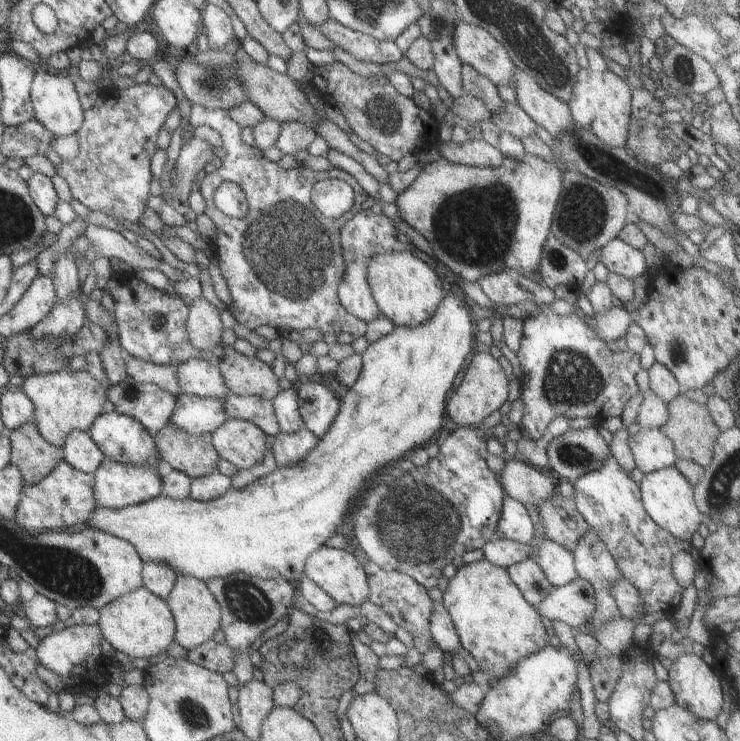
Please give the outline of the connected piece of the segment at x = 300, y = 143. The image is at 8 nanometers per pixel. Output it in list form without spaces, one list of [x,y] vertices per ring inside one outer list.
[[[283,122],[280,124],[274,146],[282,155],[295,158],[298,151],[307,150],[315,136],[309,126],[303,126],[300,122]]]

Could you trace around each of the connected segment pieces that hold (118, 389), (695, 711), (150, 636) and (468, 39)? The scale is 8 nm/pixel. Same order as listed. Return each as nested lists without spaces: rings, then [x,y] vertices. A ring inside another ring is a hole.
[[[125,376],[123,380],[119,380],[117,384],[108,386],[105,392],[105,398],[111,404],[112,411],[123,416],[129,416],[133,420],[137,420],[151,437],[155,436],[161,428],[164,428],[171,418],[171,412],[175,408],[175,398],[173,394],[161,390],[152,383],[137,383],[129,376]]]
[[[689,651],[672,659],[672,664],[667,670],[667,684],[673,692],[673,703],[687,712],[691,712],[699,720],[714,720],[722,708],[722,691],[719,682],[722,678],[707,666],[702,658]]]
[[[142,586],[105,604],[98,611],[96,626],[102,638],[115,650],[116,655],[127,658],[148,659],[164,653],[173,642],[173,634],[175,634],[173,618],[164,600],[154,596]]]
[[[457,21],[451,32],[451,44],[457,59],[471,66],[479,76],[485,76],[496,89],[501,85],[512,88],[511,78],[515,74],[513,62],[489,32]]]

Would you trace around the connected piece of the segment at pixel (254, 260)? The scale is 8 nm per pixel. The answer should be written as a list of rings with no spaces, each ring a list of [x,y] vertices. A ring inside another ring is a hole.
[[[191,105],[188,108],[187,124],[189,129],[196,126],[207,126],[215,130],[221,140],[221,148],[225,154],[221,158],[221,165],[209,174],[201,174],[198,177],[199,193],[205,202],[205,214],[213,226],[215,226],[215,238],[210,246],[214,256],[217,257],[217,268],[221,278],[225,280],[227,292],[232,297],[234,309],[231,312],[238,324],[243,325],[251,331],[259,326],[271,327],[280,335],[286,335],[291,330],[315,329],[320,333],[340,332],[347,333],[353,339],[365,335],[366,324],[357,320],[355,316],[348,314],[341,308],[336,298],[336,289],[343,277],[344,262],[339,246],[339,232],[343,224],[355,216],[360,210],[361,203],[368,198],[357,184],[355,178],[345,174],[343,170],[331,169],[324,172],[313,172],[303,166],[295,166],[291,170],[283,170],[275,162],[269,162],[262,152],[243,144],[240,140],[240,128],[229,118],[223,110],[211,110],[199,105]],[[330,178],[343,178],[353,190],[353,204],[345,214],[332,220],[327,220],[311,206],[309,194],[313,184]],[[223,182],[233,182],[241,188],[244,194],[247,212],[241,218],[231,218],[221,214],[212,204],[212,195],[215,188]]]

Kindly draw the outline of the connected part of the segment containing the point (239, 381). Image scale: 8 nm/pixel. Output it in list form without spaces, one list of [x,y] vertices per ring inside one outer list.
[[[222,346],[216,368],[228,393],[237,396],[259,396],[271,401],[280,390],[270,366],[257,357],[242,356],[232,346]]]

